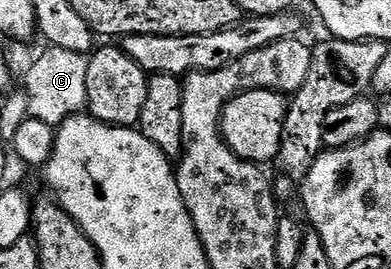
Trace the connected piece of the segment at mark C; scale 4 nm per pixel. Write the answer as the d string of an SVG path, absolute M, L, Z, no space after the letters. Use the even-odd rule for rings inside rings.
M48 46L31 65L25 77L23 92L28 101L28 116L58 127L73 116L84 112L87 103L85 78L88 74L88 58L67 49Z

